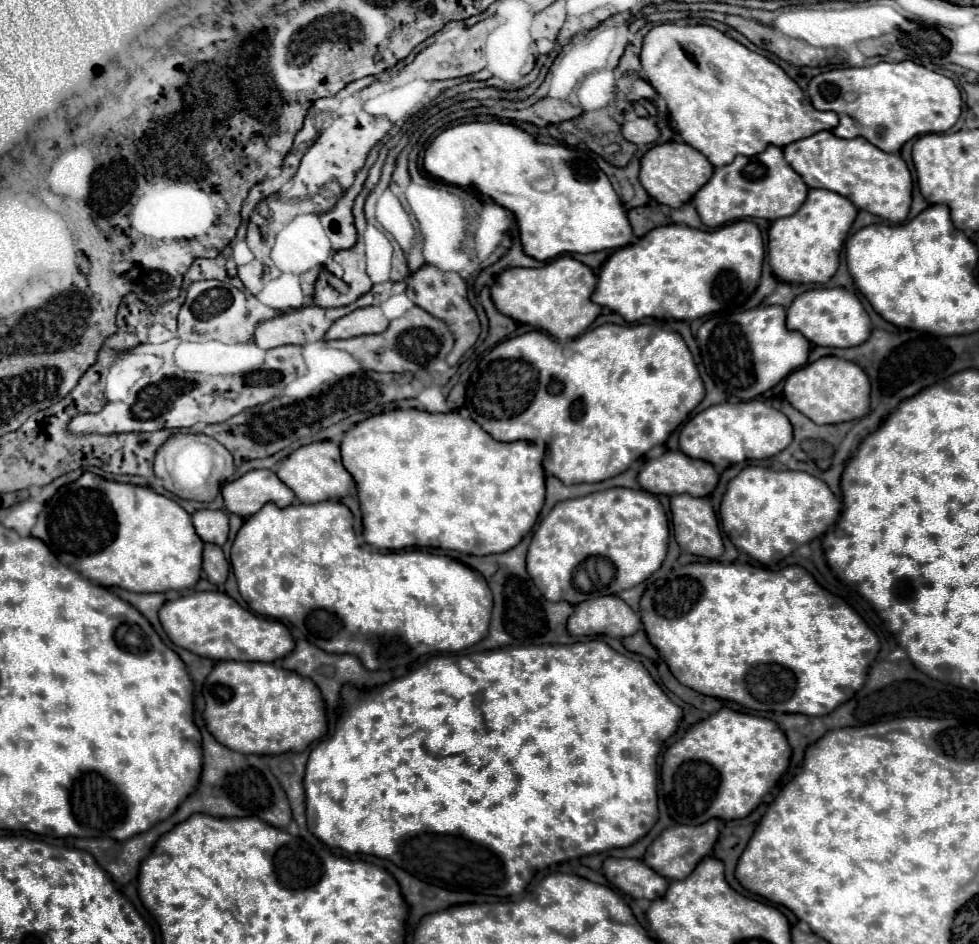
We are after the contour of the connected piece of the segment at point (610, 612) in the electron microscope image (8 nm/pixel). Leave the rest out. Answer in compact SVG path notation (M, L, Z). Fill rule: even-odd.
M599 596L575 606L567 622L571 636L611 636L627 638L641 628L639 616L617 596Z

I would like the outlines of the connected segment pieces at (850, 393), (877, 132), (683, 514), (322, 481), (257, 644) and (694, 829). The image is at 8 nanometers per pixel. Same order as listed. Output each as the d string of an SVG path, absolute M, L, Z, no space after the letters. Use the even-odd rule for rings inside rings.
M837 356L819 358L813 364L791 372L785 380L783 392L789 404L815 424L839 424L863 418L869 414L871 404L871 384L867 374L855 362Z
M911 60L895 62L895 64L879 62L867 68L835 68L815 76L809 82L807 92L809 92L811 104L817 110L831 110L839 114L839 126L833 130L835 136L845 140L861 136L869 140L873 146L877 146L879 150L889 154L899 152L901 146L915 136L947 132L961 116L961 94L957 86L953 84L953 80L933 70L927 70L925 66L919 66Z
M679 494L671 498L673 534L683 552L715 560L723 554L723 538L715 510L707 498Z
M329 440L297 448L293 454L287 456L285 462L279 464L277 476L283 480L283 484L287 484L295 492L295 496L303 504L315 504L315 502L323 502L323 500L341 500L341 498L353 494L357 488L353 476L345 470L345 466L341 462L339 446Z
M195 592L169 600L159 610L159 620L173 644L211 660L279 662L295 648L295 640L285 624L241 608L225 592Z
M709 820L701 826L673 826L661 832L659 838L653 840L653 844L647 848L643 862L653 868L655 872L659 872L661 876L669 878L669 880L683 880L687 878L695 866L713 852L713 846L717 842L719 836L719 820Z

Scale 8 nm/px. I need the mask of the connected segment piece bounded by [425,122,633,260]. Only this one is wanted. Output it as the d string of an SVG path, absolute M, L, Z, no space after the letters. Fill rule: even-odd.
M471 122L459 124L441 132L425 152L425 170L435 178L463 186L477 188L491 196L497 204L511 210L517 218L525 254L535 260L551 260L561 254L591 254L599 250L615 250L633 242L633 230L627 220L627 210L615 194L609 178L595 170L599 168L587 152L569 146L537 144L533 136L515 124L505 122Z

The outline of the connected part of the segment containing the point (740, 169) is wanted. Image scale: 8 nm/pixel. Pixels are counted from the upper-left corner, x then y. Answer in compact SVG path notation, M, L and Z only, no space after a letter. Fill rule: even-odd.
M769 146L757 156L737 156L731 164L715 168L713 178L693 196L691 202L707 228L719 228L743 218L777 220L791 216L803 206L807 192L807 184L803 184L801 176L787 164L783 150Z

